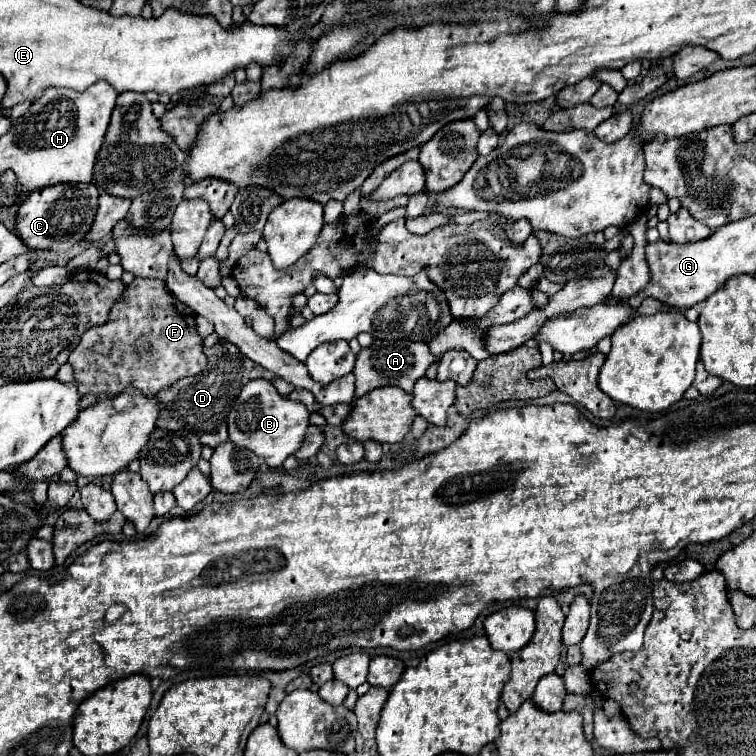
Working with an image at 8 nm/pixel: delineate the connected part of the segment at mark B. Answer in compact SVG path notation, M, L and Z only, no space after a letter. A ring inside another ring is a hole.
M268 379L248 381L234 407L228 413L228 435L230 441L238 447L244 447L260 457L264 457L268 467L282 467L288 455L294 455L304 443L308 421L308 409L288 397L282 397Z

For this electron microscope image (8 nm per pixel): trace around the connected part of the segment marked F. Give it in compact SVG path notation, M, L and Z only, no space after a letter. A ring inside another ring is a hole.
M136 277L110 309L108 321L104 325L96 325L88 329L80 343L70 353L70 365L74 369L74 379L80 395L86 393L102 393L102 395L118 395L126 387L134 387L144 395L152 397L160 389L172 385L174 381L190 375L198 375L206 367L206 355L202 337L196 331L196 313L170 295L164 281L158 279L140 279Z

